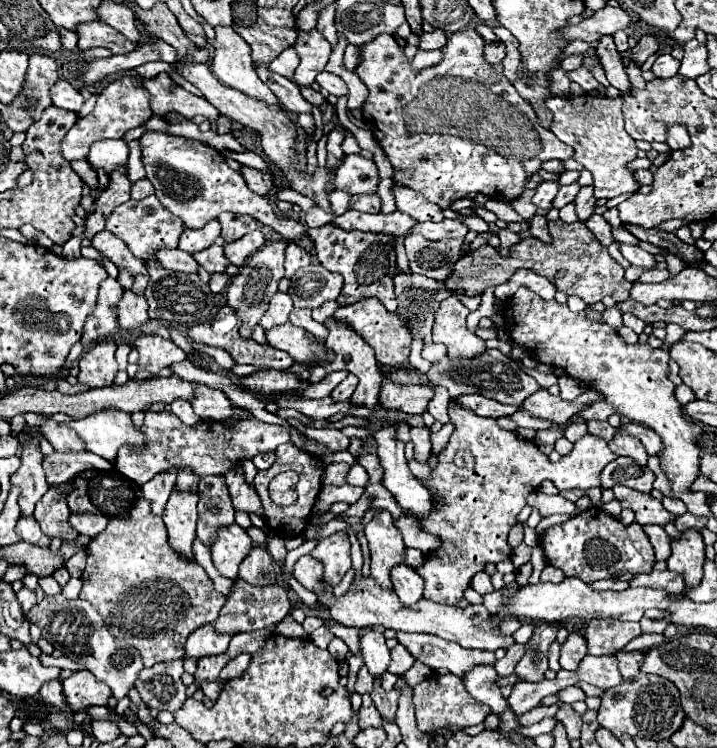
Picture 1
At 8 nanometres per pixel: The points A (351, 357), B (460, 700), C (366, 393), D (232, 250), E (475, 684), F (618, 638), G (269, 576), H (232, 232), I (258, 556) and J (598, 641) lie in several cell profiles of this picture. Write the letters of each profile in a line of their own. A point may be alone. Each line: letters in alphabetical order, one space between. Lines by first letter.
A C
B
D
E
F J
G I
H

